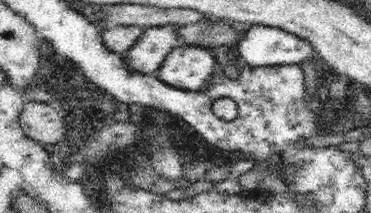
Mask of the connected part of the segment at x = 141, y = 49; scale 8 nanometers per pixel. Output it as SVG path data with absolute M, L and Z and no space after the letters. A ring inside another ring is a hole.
M148 26L125 55L129 71L155 74L179 40L178 26Z

